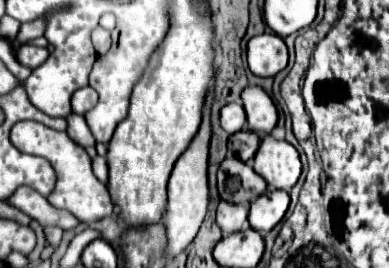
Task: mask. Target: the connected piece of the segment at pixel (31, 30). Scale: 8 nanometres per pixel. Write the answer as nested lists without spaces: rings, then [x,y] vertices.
[[[40,17],[40,19],[36,19],[36,21],[24,23],[24,25],[20,27],[20,33],[18,33],[16,39],[18,39],[20,43],[26,43],[26,41],[30,41],[30,39],[42,37],[42,35],[44,35],[44,29],[46,29],[46,19]]]

